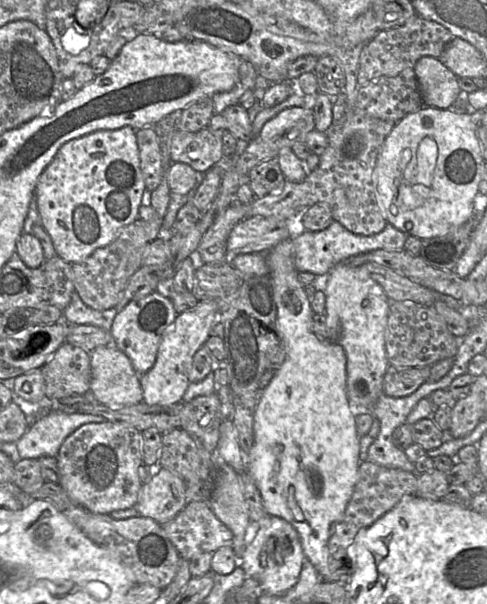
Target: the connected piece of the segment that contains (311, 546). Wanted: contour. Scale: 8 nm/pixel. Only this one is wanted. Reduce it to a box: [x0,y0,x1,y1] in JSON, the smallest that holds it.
[247,238,360,579]

